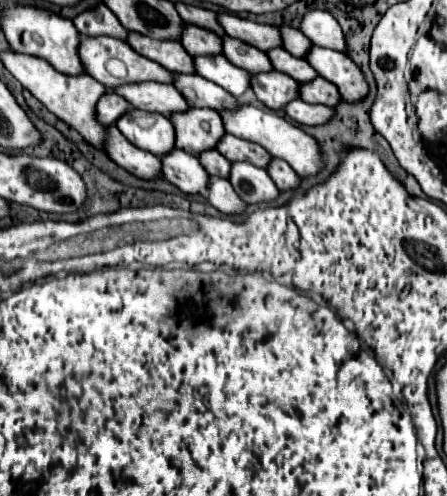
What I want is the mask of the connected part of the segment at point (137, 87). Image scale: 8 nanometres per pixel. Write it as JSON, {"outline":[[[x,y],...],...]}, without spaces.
{"outline":[[[154,81],[126,83],[112,91],[116,95],[122,95],[136,109],[160,113],[166,117],[170,117],[170,113],[188,109],[186,99],[182,99],[182,95],[176,91],[176,87],[168,85],[168,83],[154,83]]]}

